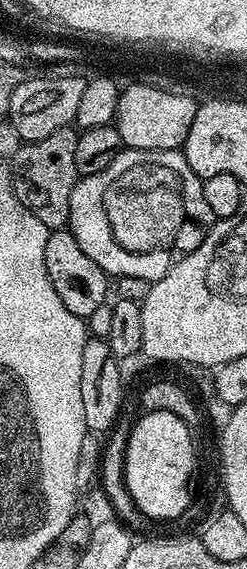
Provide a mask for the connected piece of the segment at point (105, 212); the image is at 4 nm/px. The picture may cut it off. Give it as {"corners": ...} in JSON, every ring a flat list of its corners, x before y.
{"corners":[[124,148,97,174,89,174,75,181,75,189,69,202,69,231,81,242,81,250,101,266,108,277,145,278,157,281,162,278,181,258,201,246,211,231,216,218,205,202,203,181,189,166,182,151,137,150]]}

